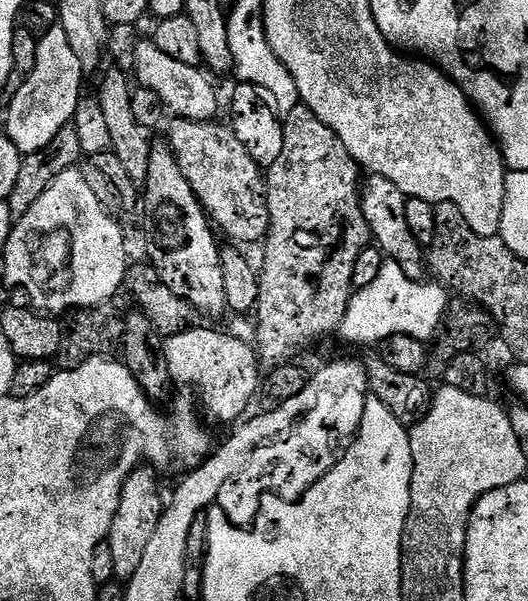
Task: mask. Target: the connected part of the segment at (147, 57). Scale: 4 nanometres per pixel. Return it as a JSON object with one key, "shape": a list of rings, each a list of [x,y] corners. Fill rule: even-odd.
{"shape":[[[140,41],[135,56],[134,77],[137,76],[138,85],[145,88],[153,88],[157,96],[167,105],[172,115],[188,118],[194,122],[210,122],[216,117],[219,110],[219,98],[215,95],[215,86],[210,82],[206,69],[199,66],[181,64],[181,60],[173,60],[161,52],[161,48],[155,46],[154,41]]]}

